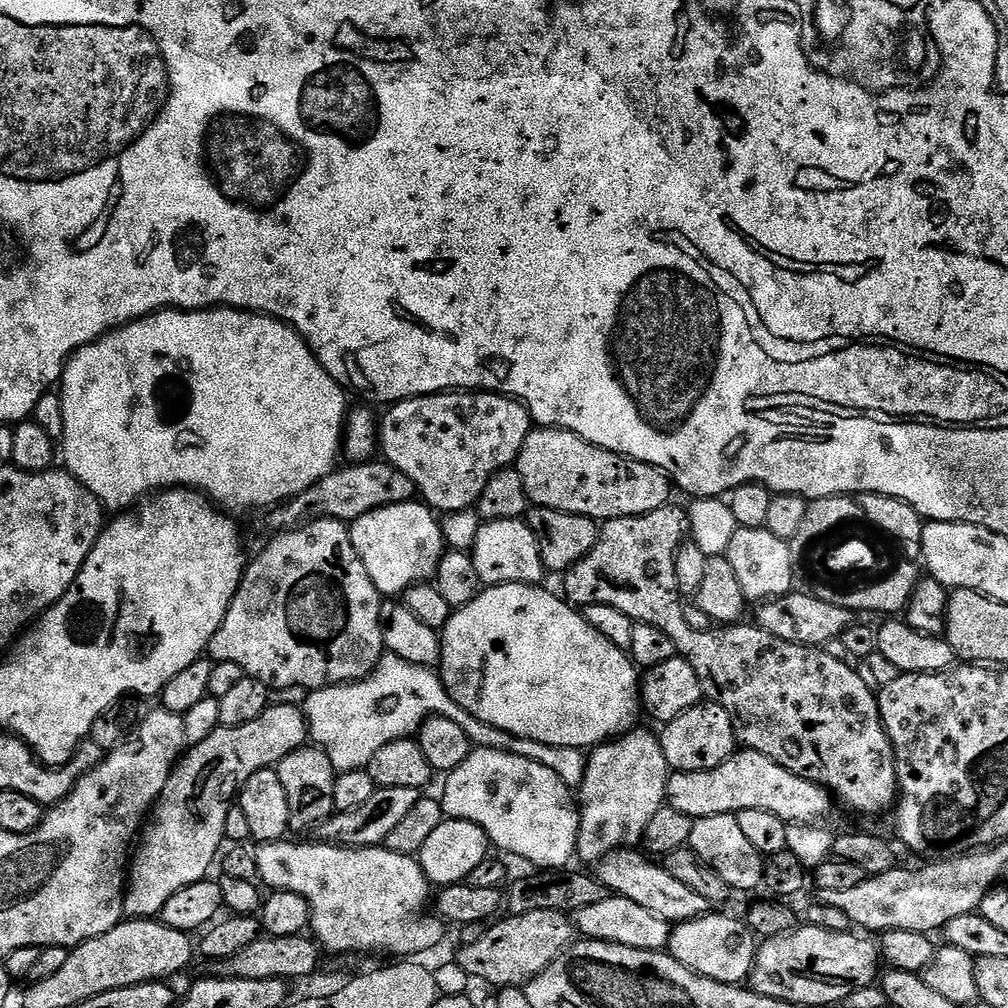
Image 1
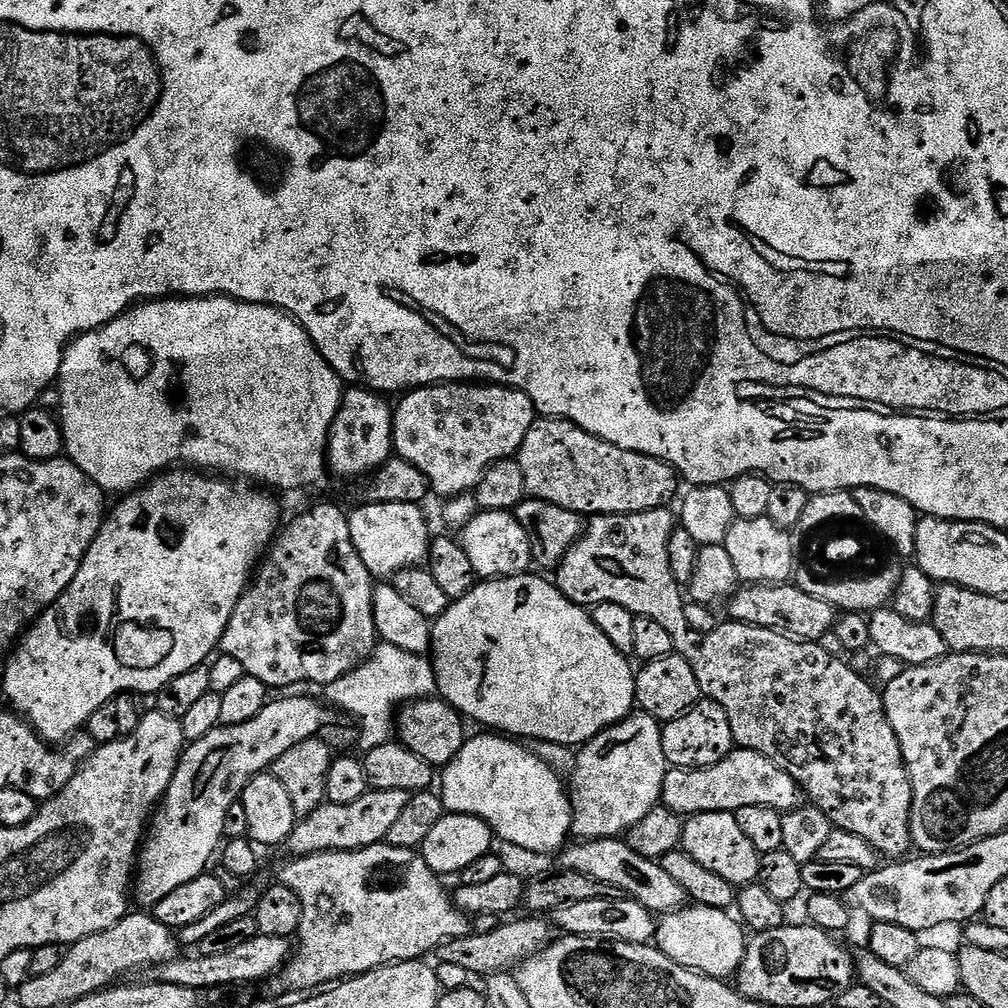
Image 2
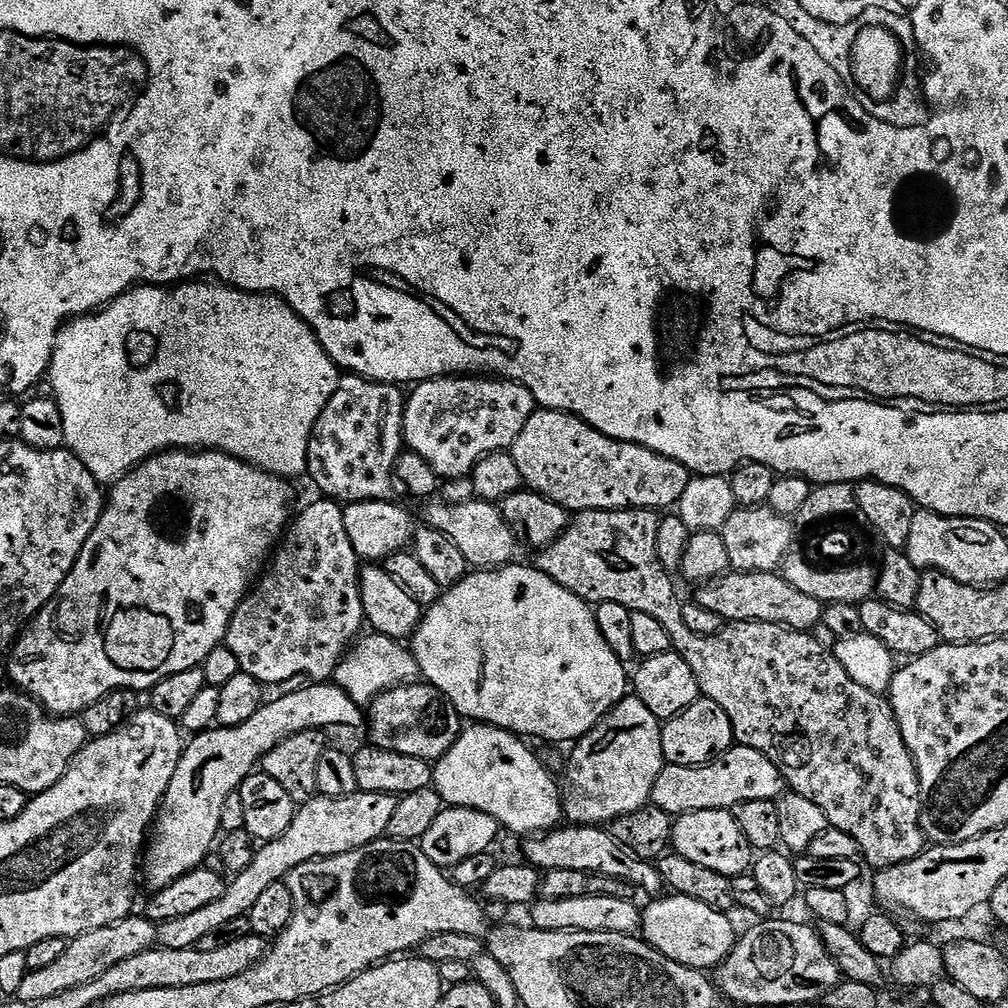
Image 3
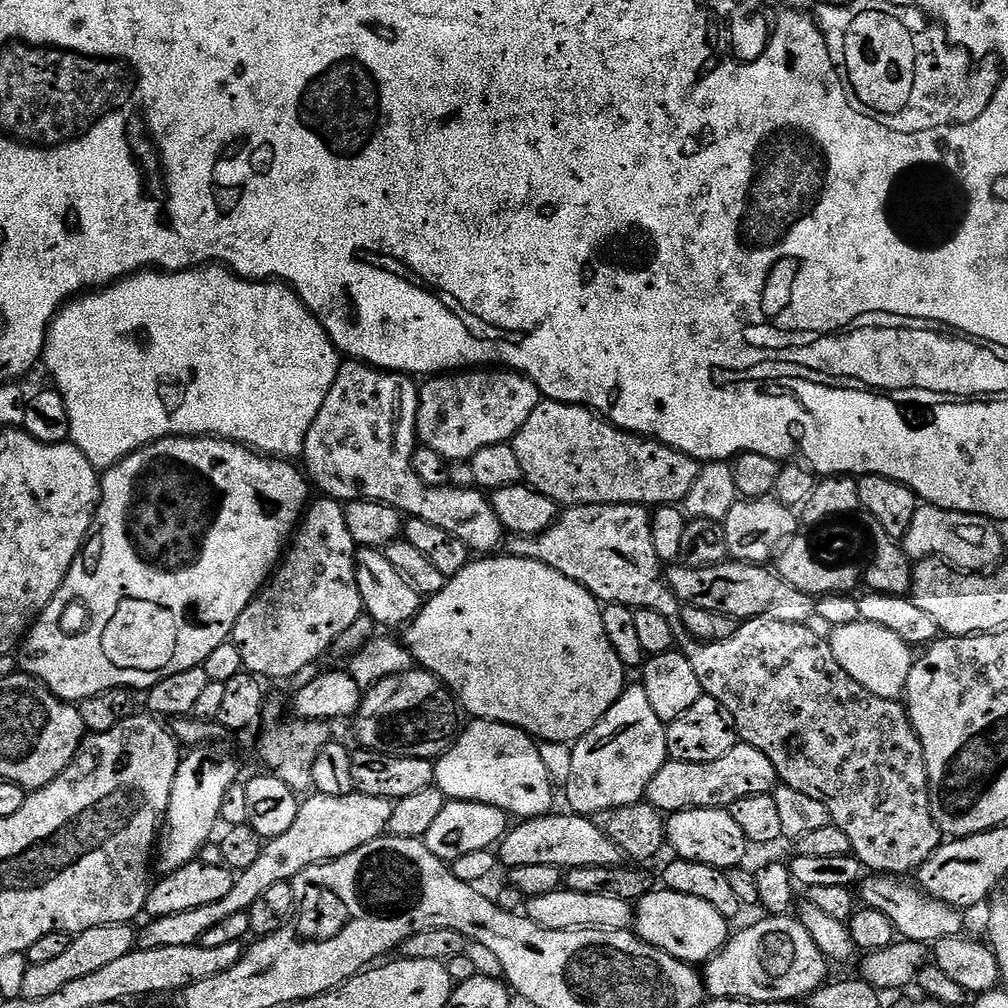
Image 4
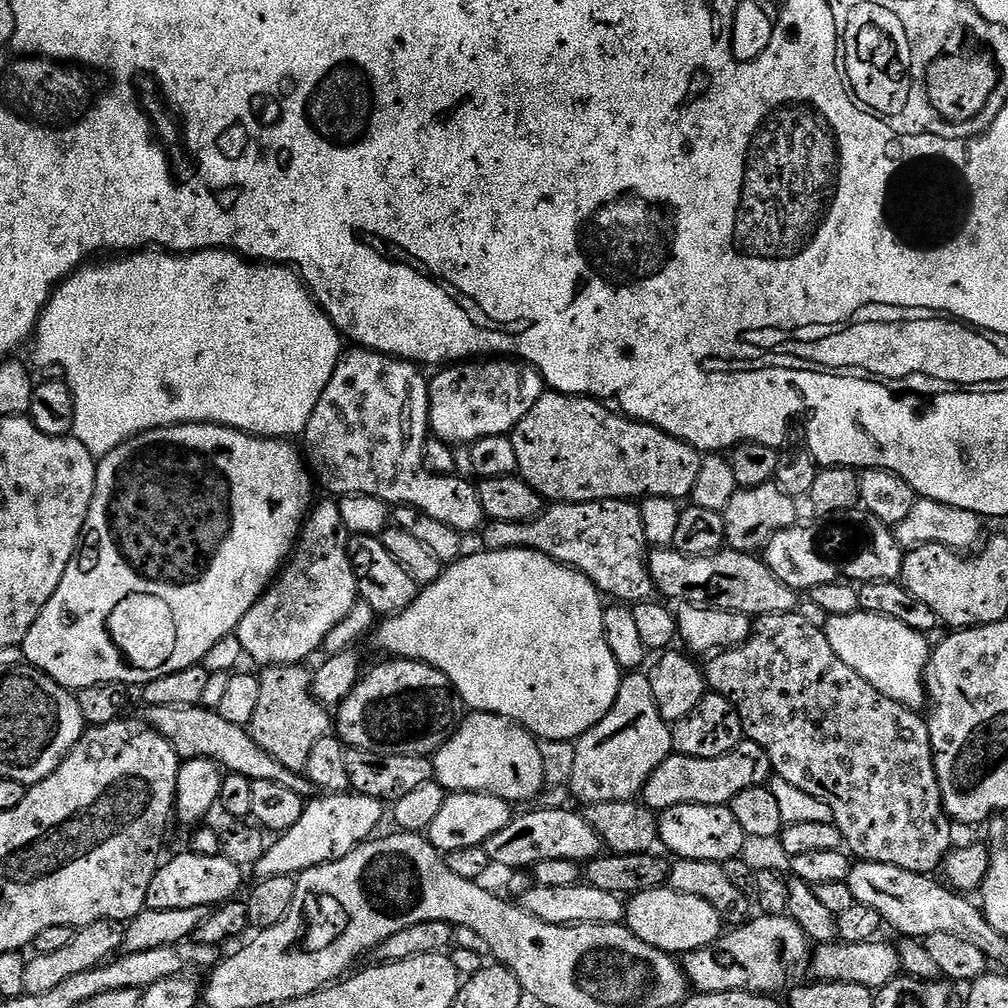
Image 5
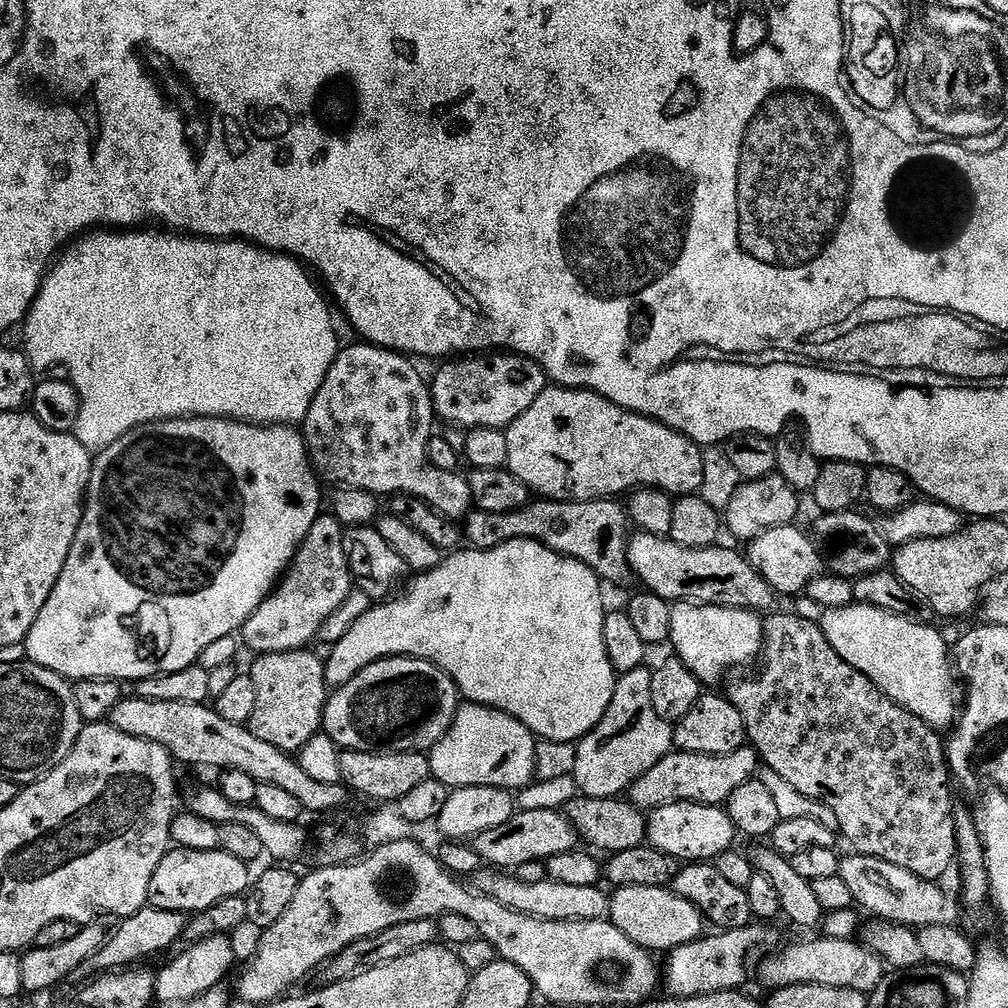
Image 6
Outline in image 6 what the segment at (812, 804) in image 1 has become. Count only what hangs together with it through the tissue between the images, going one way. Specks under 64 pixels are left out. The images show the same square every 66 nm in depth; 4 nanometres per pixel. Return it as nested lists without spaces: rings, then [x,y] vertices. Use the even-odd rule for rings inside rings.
[[[751,746],[739,748],[725,756],[673,750],[662,758],[662,762],[658,762],[658,766],[646,770],[642,778],[635,780],[626,796],[633,806],[645,814],[658,806],[670,806],[678,802],[724,806],[727,805],[730,794],[734,794],[734,790],[738,790],[742,782],[753,779],[757,772],[758,757],[756,749]]]

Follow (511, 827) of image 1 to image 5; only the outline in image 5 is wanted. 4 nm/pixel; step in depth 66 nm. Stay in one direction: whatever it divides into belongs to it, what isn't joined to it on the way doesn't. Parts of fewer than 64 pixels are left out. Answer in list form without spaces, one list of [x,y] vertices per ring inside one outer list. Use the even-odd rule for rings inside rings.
[[[472,712],[459,721],[452,737],[436,752],[434,757],[434,779],[449,793],[481,792],[494,794],[513,806],[532,800],[544,788],[544,756],[540,753],[541,745],[537,737],[527,732],[519,724],[489,712]]]

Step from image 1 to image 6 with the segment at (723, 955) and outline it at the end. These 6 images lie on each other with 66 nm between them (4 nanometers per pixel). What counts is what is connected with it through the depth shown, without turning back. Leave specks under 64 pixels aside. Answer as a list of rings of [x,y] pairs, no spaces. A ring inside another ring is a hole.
[[[650,886],[617,888],[610,896],[608,916],[612,925],[622,930],[626,938],[630,938],[640,948],[647,948],[653,954],[664,954],[686,942],[694,942],[706,932],[703,914],[693,904],[686,902],[686,898],[666,888]]]

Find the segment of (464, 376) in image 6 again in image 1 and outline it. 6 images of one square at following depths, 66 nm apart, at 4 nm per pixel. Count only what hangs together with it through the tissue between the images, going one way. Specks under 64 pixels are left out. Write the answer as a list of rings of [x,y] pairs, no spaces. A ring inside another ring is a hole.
[[[437,392],[434,396],[399,400],[385,412],[388,413],[382,416],[378,424],[378,448],[383,459],[402,470],[402,474],[414,482],[419,499],[440,514],[466,511],[475,506],[486,482],[490,482],[490,478],[494,478],[494,474],[503,468],[515,465],[522,442],[526,442],[534,427],[527,407],[499,392]]]

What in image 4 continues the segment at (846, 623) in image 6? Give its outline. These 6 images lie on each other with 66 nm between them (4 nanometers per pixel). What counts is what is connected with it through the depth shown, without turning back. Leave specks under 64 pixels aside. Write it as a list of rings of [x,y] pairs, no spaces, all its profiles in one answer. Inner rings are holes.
[[[865,620],[831,629],[830,643],[834,658],[838,658],[838,666],[842,666],[842,670],[846,670],[854,682],[866,686],[870,694],[895,701],[903,697],[914,663],[913,645],[902,642],[902,638],[898,638],[898,634],[893,634],[891,630],[886,630],[886,626],[874,626]]]

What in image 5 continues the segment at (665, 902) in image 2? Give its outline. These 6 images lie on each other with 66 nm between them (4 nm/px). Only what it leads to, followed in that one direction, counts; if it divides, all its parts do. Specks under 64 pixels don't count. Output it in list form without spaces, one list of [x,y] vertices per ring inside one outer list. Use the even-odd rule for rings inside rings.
[[[540,808],[537,812],[513,815],[510,826],[506,826],[506,830],[498,830],[498,834],[494,834],[494,838],[487,840],[482,847],[493,865],[525,870],[531,870],[538,862],[547,862],[550,858],[587,862],[602,852],[594,826],[590,826],[579,811],[571,812],[568,808]]]

